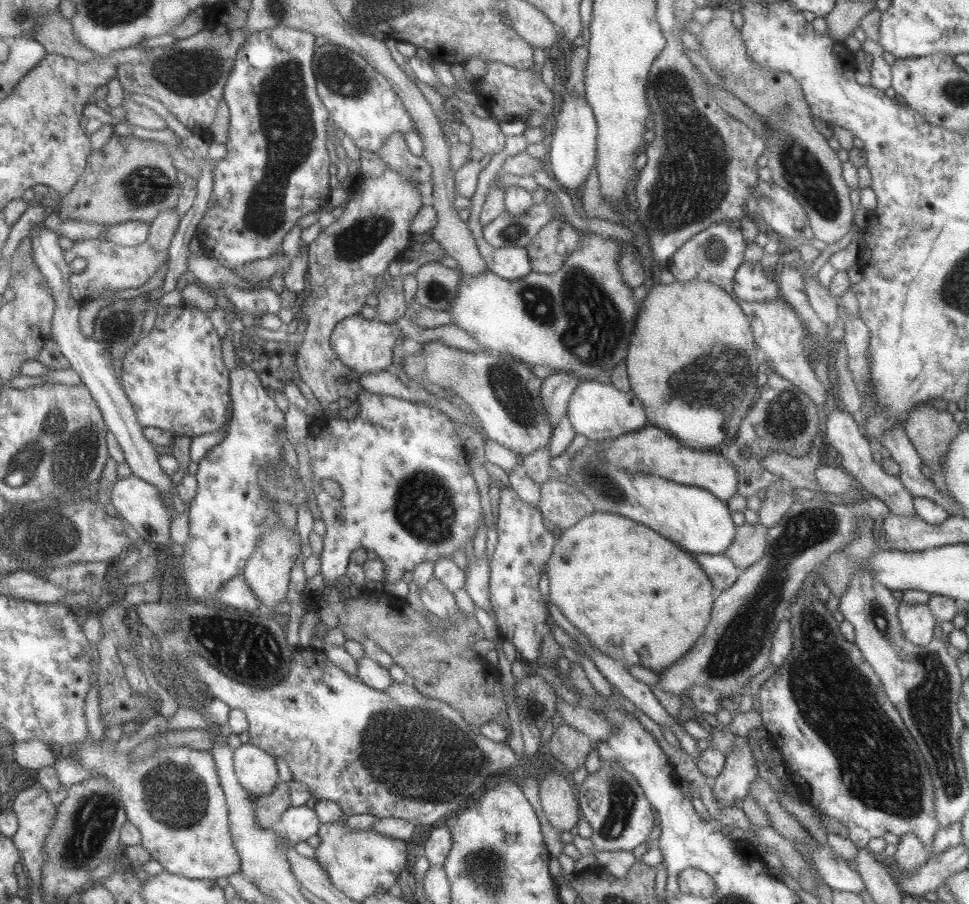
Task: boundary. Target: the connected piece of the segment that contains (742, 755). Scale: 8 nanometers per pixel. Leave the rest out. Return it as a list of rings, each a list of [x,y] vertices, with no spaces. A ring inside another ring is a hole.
[[[738,738],[720,773],[710,780],[712,797],[723,806],[740,807],[750,782],[757,776],[747,738]]]

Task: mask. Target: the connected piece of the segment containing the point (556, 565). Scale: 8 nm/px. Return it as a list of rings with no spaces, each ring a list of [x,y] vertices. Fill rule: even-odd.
[[[594,510],[591,514],[580,518],[573,526],[566,528],[560,533],[553,545],[552,553],[547,559],[545,572],[548,576],[548,595],[552,606],[556,606],[561,615],[589,639],[592,647],[609,656],[613,661],[621,663],[626,668],[631,665],[639,665],[649,669],[657,676],[693,647],[693,644],[707,627],[712,604],[716,599],[712,592],[712,582],[699,568],[699,565],[688,555],[687,550],[679,548],[648,526],[635,522],[630,518],[603,511]]]

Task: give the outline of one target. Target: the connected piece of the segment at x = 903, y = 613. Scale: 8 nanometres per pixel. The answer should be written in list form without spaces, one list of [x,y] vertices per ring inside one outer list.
[[[898,603],[897,620],[901,634],[914,646],[926,648],[933,639],[933,629],[937,621],[925,603]]]

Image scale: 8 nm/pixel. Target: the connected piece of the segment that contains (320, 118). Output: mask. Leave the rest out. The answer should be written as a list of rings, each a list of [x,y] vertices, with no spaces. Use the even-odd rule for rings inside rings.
[[[277,25],[273,28],[267,28],[260,30],[259,32],[252,32],[247,39],[245,39],[245,42],[238,47],[237,56],[235,57],[235,60],[233,61],[233,68],[231,69],[231,72],[228,74],[228,78],[225,81],[224,89],[222,98],[226,102],[226,106],[228,108],[229,112],[229,137],[228,141],[225,143],[227,155],[222,160],[219,160],[216,162],[215,166],[211,166],[211,169],[213,169],[213,184],[212,184],[212,194],[211,194],[211,200],[213,202],[212,208],[207,208],[207,211],[204,214],[204,217],[199,221],[199,224],[196,226],[196,233],[194,234],[195,238],[198,239],[198,242],[200,244],[200,247],[203,250],[203,255],[214,258],[217,262],[219,262],[219,265],[221,265],[224,268],[228,268],[229,270],[235,270],[235,268],[239,268],[239,266],[243,266],[243,264],[247,264],[247,262],[253,262],[253,260],[259,260],[261,258],[269,258],[271,254],[275,254],[274,252],[281,253],[282,248],[281,243],[283,240],[283,237],[285,236],[285,233],[297,223],[297,219],[301,218],[301,216],[309,214],[309,213],[319,213],[321,210],[323,211],[323,206],[325,206],[325,203],[328,202],[329,194],[331,188],[329,187],[329,174],[328,174],[328,167],[330,166],[329,163],[329,156],[327,153],[327,150],[325,148],[326,139],[328,138],[328,135],[326,134],[325,129],[330,124],[329,116],[327,109],[324,107],[324,104],[321,102],[321,99],[318,97],[317,91],[316,91],[316,82],[315,82],[315,75],[313,74],[312,69],[312,58],[314,50],[316,49],[316,46],[313,44],[315,42],[315,36],[311,34],[310,32],[305,32],[303,30],[297,30],[295,28],[289,28],[287,26],[281,26]]]

